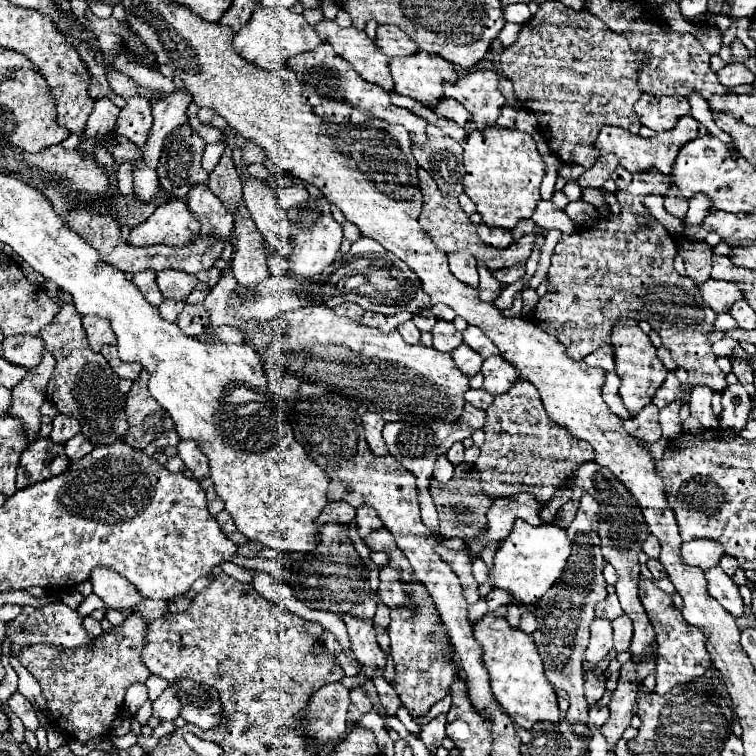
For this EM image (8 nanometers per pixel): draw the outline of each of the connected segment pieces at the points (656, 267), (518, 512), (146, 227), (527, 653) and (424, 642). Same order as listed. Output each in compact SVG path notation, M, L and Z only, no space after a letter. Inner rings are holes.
M647 169L647 173L635 173L628 188L619 189L615 193L621 203L621 215L599 219L595 227L591 227L595 229L595 233L587 233L589 229L581 229L573 235L563 235L563 239L555 245L549 267L549 283L557 291L547 291L545 297L539 299L533 320L543 331L557 337L565 345L567 355L577 361L583 361L583 357L599 349L599 341L607 341L595 339L595 325L615 325L619 321L647 321L659 333L663 345L671 351L673 361L689 371L689 379L685 385L707 385L713 391L723 391L727 387L725 373L717 367L717 355L707 345L707 335L713 331L715 323L715 311L703 303L697 283L693 279L677 275L677 271L673 269L677 241L657 219L653 219L651 211L643 205L643 199L649 198L651 193L667 193L669 189L671 175L661 175L657 169ZM639 217L647 219L649 225L639 225Z
M519 493L519 495L513 495L513 497L495 499L491 509L487 511L487 527L477 537L463 539L465 541L463 551L479 555L479 553L485 551L487 543L503 541L509 535L513 521L517 517L527 521L529 525L541 525L541 519L539 519L541 507L543 505L529 493Z
M169 197L161 203L149 219L131 229L129 245L157 245L165 243L171 247L181 247L189 243L199 233L199 221L191 209L187 209L185 199Z
M485 615L473 625L473 633L477 643L483 647L483 665L489 671L489 683L491 691L497 699L497 703L505 709L505 713L525 729L531 729L537 721L551 721L557 723L561 719L557 697L553 685L547 681L541 657L537 653L537 647L521 629L513 629L505 617L493 617Z
M383 527L383 529L379 529L379 533L371 533L363 541L369 545L371 551L389 553L389 563L403 571L401 581L413 583L413 585L405 585L405 591L417 601L417 609L415 611L409 611L405 607L403 609L391 609L391 625L389 625L387 633L391 637L391 655L393 655L393 661L397 667L397 679L393 681L395 691L411 715L424 716L431 705L435 705L437 701L441 701L447 695L445 679L455 679L455 669L447 661L453 657L453 649L449 645L447 633L441 625L441 619L433 607L429 593L415 579L409 561L403 557L399 547L395 545L391 533Z

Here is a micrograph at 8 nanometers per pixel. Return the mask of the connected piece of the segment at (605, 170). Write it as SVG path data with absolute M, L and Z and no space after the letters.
M605 155L605 157L601 157L599 161L596 161L591 169L587 169L577 179L577 183L581 185L581 189L587 189L587 187L603 187L603 183L611 178L618 165L619 161L614 155Z

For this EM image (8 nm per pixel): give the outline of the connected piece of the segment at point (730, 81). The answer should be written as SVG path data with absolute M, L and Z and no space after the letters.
M729 63L717 75L725 87L735 87L741 83L753 83L753 73L743 63Z

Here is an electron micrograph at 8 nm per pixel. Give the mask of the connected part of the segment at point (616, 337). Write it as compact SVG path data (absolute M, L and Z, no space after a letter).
M621 323L615 325L611 343L615 347L615 363L617 363L615 373L623 381L619 393L621 393L621 399L625 403L627 411L635 415L653 401L653 395L657 393L657 389L663 385L663 381L667 377L667 369L659 361L657 349L653 347L649 335L645 335L637 325L621 325Z

